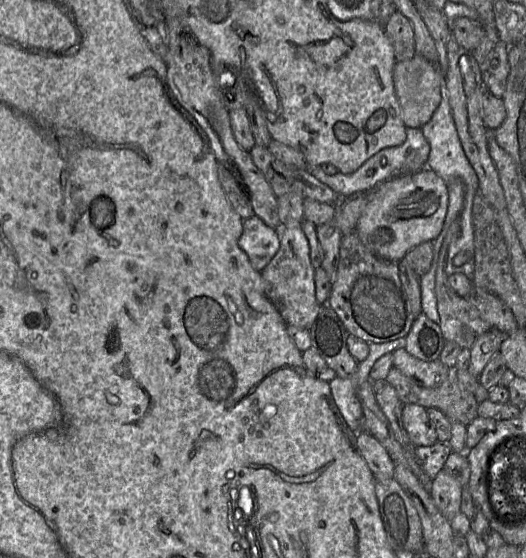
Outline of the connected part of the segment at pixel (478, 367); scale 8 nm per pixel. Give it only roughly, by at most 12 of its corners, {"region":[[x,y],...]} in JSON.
{"region":[[480,335],[471,348],[468,372],[478,377],[499,352],[506,335]]}

